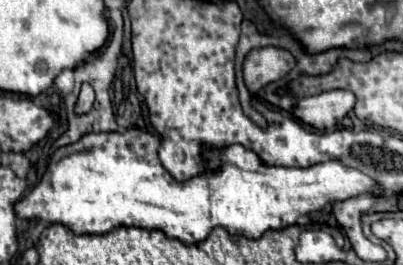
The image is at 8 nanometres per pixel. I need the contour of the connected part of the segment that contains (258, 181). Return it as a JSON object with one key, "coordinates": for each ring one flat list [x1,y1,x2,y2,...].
{"coordinates":[[126,129,124,133,100,133,94,135,94,145,72,157,62,157,56,165,50,165,42,181,30,191,30,195,16,203,16,215,24,219,38,219,48,223,62,223,76,235,110,233,118,225,132,225,140,229,160,229,166,237,178,239,184,245,204,241,214,227,224,227,230,235,242,235,246,239,258,239,264,231,280,231,296,223,298,217,324,209,334,201,346,201,360,195,384,195,384,187,358,169,350,169,340,161,324,161,316,167,266,167,256,159,256,153,232,145,224,151,204,153,208,171,196,179,178,183,162,167,158,159,160,139,140,129]]}

